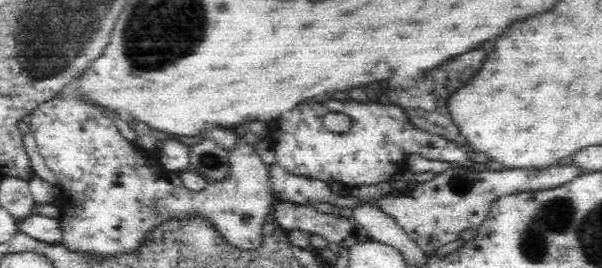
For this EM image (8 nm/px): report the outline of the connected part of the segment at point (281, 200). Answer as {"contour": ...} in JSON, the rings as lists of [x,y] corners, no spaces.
{"contour":[[[272,192],[272,202],[270,204],[269,219],[276,221],[280,227],[289,231],[304,231],[308,234],[320,234],[326,238],[332,248],[342,246],[342,248],[352,248],[352,246],[374,241],[375,237],[372,236],[368,229],[354,219],[343,219],[335,217],[333,214],[326,214],[319,212],[314,208],[313,203],[298,202],[288,198],[281,192]]]}

